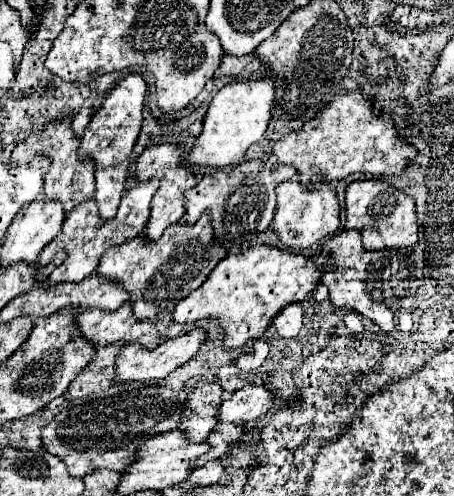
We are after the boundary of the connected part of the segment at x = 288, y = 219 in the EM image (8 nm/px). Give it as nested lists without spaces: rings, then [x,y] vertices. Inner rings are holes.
[[[296,180],[282,182],[276,188],[276,216],[272,222],[272,232],[280,240],[282,246],[292,250],[304,250],[312,244],[334,236],[334,232],[340,226],[340,206],[336,200],[336,192],[330,188],[330,184],[316,184],[316,188],[308,190]]]

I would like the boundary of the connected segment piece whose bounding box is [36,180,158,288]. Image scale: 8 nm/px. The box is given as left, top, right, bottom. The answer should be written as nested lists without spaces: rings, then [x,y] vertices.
[[[156,180],[148,182],[148,184],[136,184],[132,190],[128,190],[124,196],[122,196],[122,202],[120,202],[120,208],[118,208],[118,214],[108,222],[108,224],[100,224],[100,216],[96,212],[96,202],[90,200],[90,202],[84,202],[80,206],[76,206],[64,220],[62,224],[62,232],[40,252],[38,256],[38,262],[36,262],[36,272],[44,272],[48,268],[48,264],[54,260],[54,256],[58,252],[66,252],[66,260],[56,266],[48,276],[46,280],[38,280],[38,286],[42,288],[54,288],[56,284],[60,282],[80,282],[84,280],[86,276],[94,274],[96,272],[96,264],[100,262],[102,254],[112,248],[112,246],[120,246],[120,244],[126,244],[130,240],[134,240],[136,236],[142,234],[142,228],[144,224],[148,222],[150,218],[150,200],[152,196],[156,194]]]

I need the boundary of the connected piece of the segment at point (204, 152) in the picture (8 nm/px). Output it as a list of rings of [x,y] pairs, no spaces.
[[[270,78],[234,82],[220,88],[208,106],[202,132],[196,138],[192,152],[188,154],[188,162],[210,168],[238,166],[248,146],[258,142],[266,132],[268,120],[272,116],[272,102],[274,102],[274,82]]]

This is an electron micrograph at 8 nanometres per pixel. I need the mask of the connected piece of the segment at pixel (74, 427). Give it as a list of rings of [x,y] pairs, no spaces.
[[[144,386],[106,398],[86,400],[58,412],[42,430],[42,442],[50,454],[58,456],[68,466],[72,476],[84,476],[96,468],[122,472],[136,462],[136,450],[146,438],[154,436],[154,432],[178,428],[184,410],[176,406],[186,406],[186,402],[168,386]]]

